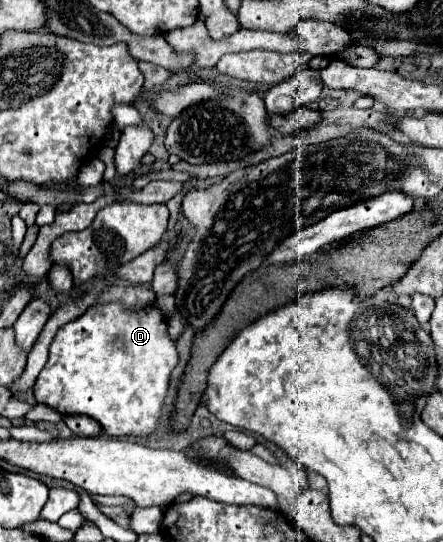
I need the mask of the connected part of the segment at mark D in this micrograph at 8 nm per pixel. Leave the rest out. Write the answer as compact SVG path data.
M113 302L113 304L105 304L105 306L93 306L89 308L83 316L67 322L65 326L61 326L49 346L49 360L45 364L45 368L41 370L41 374L37 376L37 382L35 382L35 400L41 402L41 404L47 404L51 408L55 408L59 414L63 416L73 416L73 414L83 414L83 416L89 416L93 420L97 420L103 428L103 432L111 438L121 438L121 436L151 436L157 426L159 426L159 420L161 420L161 410L163 410L163 402L165 402L165 396L167 396L167 388L169 388L169 380L171 380L171 372L173 368L177 366L179 362L179 356L177 356L177 350L175 350L175 344L173 340L169 338L167 334L167 318L151 304L147 306L145 310L141 312L127 312L119 302Z

